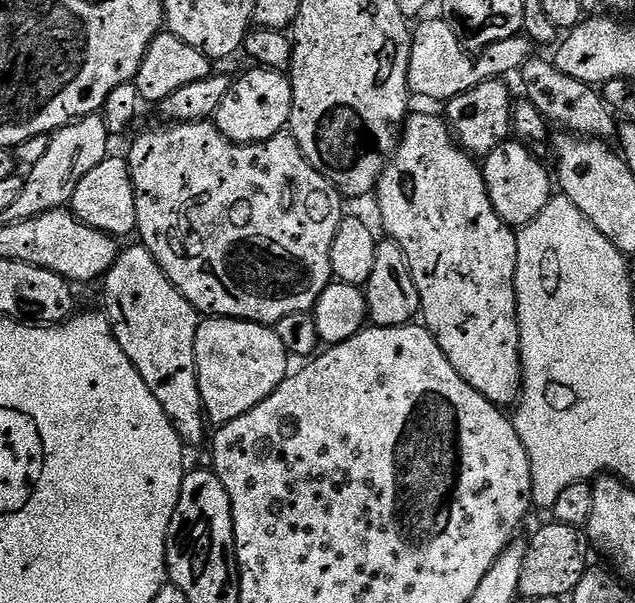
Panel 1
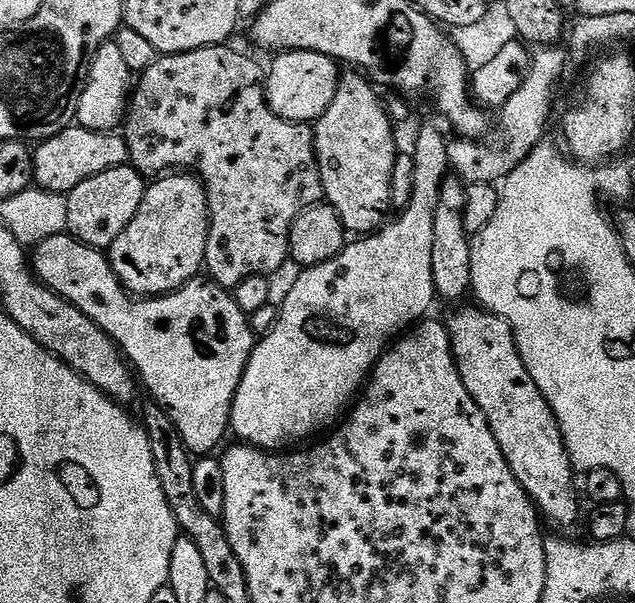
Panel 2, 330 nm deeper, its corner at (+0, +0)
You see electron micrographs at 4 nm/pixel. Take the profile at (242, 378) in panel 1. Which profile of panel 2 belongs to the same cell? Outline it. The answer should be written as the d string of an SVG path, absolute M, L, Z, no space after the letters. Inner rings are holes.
M61 234L46 238L35 245L36 253L31 253L30 267L37 280L63 300L69 300L90 322L97 324L116 343L125 360L134 369L139 383L148 387L151 399L174 422L182 442L189 453L196 458L204 458L227 437L232 423L232 403L242 374L252 357L252 349L258 337L252 331L250 317L238 310L235 295L229 289L208 278L197 278L183 284L176 292L164 296L147 298L133 297L114 274L108 257L99 248L90 248L71 234Z

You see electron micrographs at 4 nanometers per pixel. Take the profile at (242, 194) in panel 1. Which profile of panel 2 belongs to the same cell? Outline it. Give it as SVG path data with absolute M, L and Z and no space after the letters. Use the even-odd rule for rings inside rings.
M232 46L161 55L146 71L139 73L122 125L128 158L137 172L148 178L173 170L187 170L199 176L208 195L204 268L215 283L229 290L236 289L238 282L248 276L268 276L284 263L287 265L292 223L307 208L324 200L313 129L284 120L270 110L264 96L265 79L265 69L260 69L259 62L235 52Z

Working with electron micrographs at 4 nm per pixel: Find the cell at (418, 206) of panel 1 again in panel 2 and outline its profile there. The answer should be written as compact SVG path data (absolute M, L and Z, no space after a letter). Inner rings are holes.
M461 307L452 321L447 321L448 336L452 340L452 357L456 360L456 369L478 410L486 418L514 478L526 490L526 494L536 505L536 511L545 521L548 520L556 528L572 528L580 520L581 497L572 493L572 459L564 445L558 422L538 386L534 386L534 378L526 370L522 362L522 354L518 354L518 346L509 326L500 316L492 312L485 312L479 307Z

